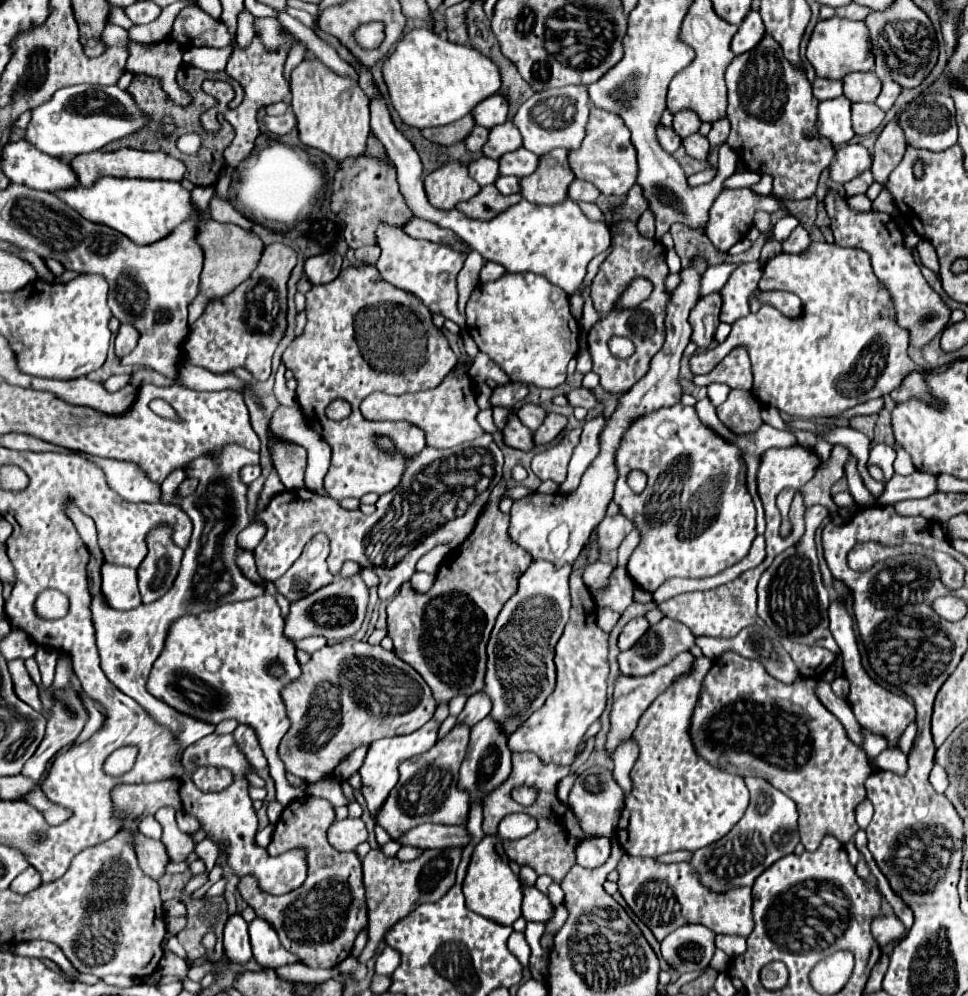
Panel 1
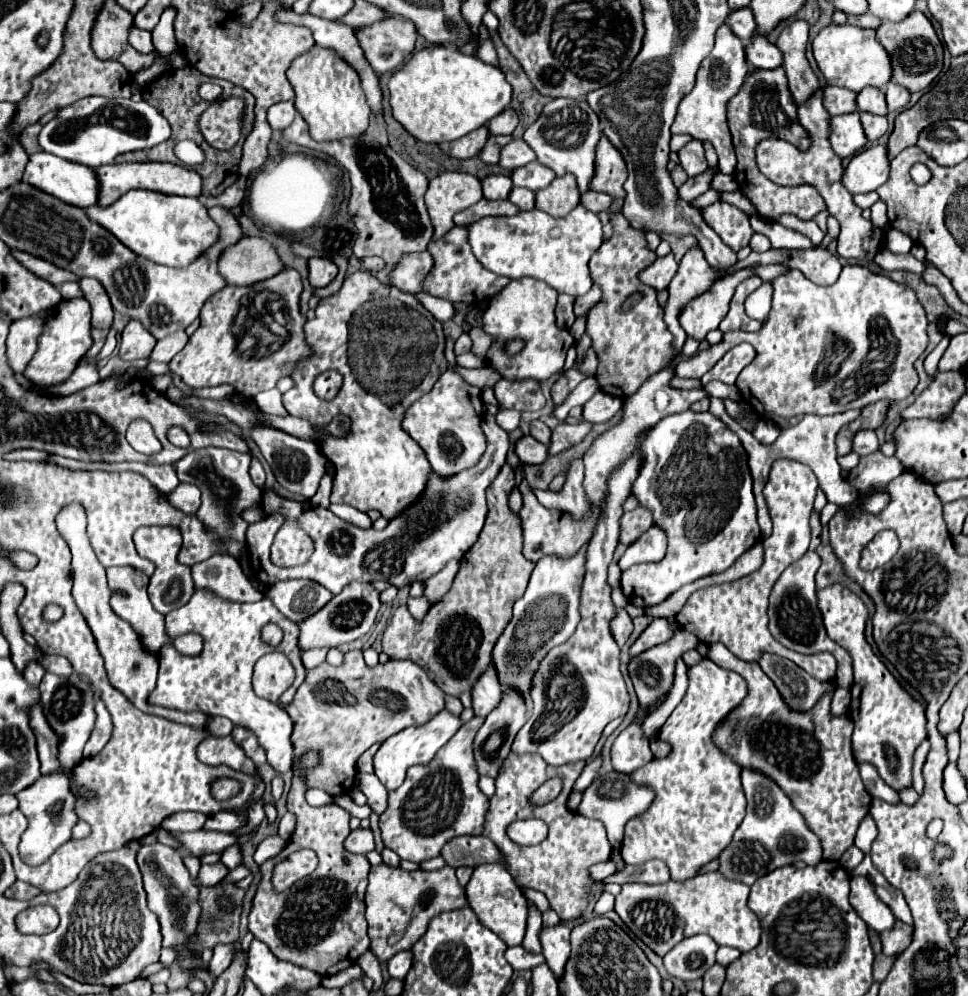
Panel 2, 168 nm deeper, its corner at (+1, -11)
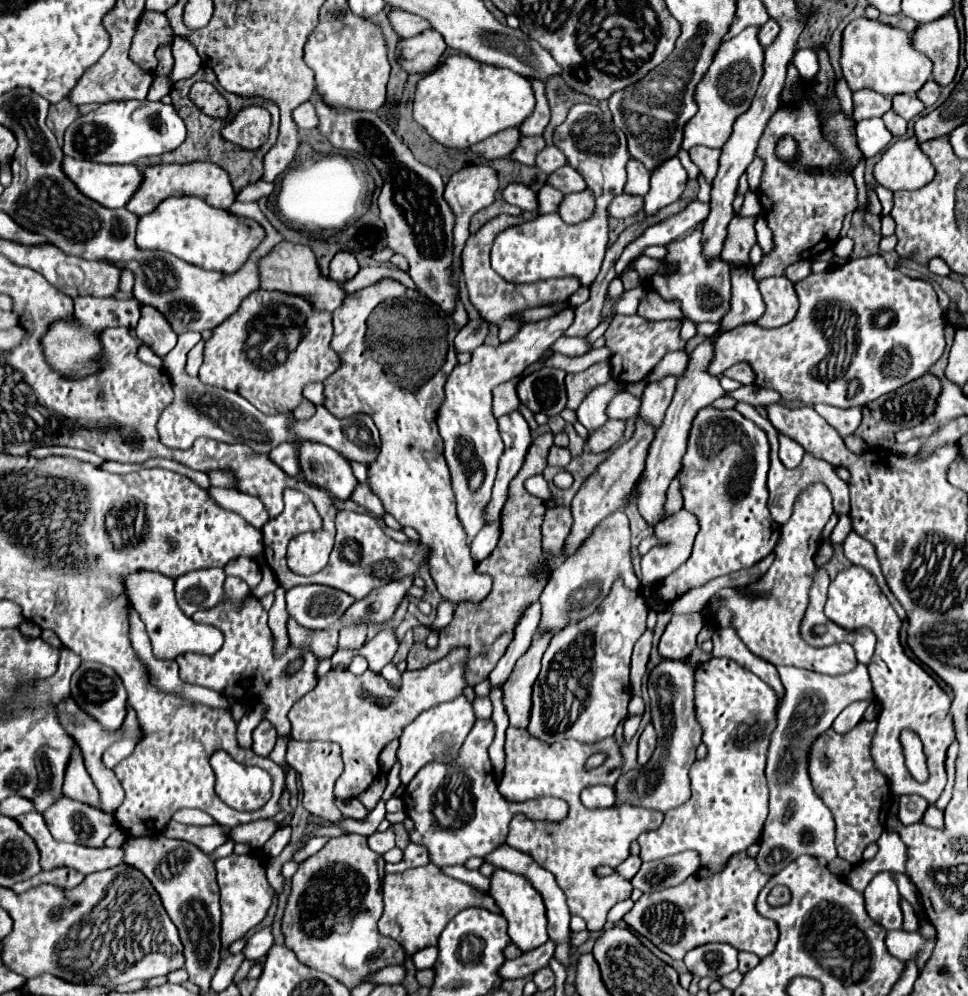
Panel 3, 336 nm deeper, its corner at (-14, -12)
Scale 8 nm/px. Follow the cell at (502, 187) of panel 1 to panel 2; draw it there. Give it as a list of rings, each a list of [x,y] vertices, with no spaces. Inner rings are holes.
[[[513,188],[509,192],[509,202],[513,202],[519,210],[533,210],[535,206],[535,194],[525,188]]]

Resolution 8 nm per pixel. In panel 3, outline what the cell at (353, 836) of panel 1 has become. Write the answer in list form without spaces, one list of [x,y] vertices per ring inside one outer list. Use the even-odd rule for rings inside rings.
[[[393,825],[390,826],[388,831],[384,831],[384,833],[380,833],[380,831],[372,833],[368,837],[368,843],[370,843],[370,849],[376,851],[376,853],[380,853],[380,855],[384,855],[386,851],[390,851],[394,847]]]

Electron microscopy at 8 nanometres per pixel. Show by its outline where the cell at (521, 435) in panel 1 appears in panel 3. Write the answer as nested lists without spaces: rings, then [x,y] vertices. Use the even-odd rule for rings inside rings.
[[[554,445],[554,447],[550,449],[550,455],[548,455],[548,465],[554,465],[554,467],[566,467],[568,463],[570,463],[570,451]]]

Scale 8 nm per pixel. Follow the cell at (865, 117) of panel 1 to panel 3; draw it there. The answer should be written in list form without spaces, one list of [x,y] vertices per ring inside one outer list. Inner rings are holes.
[[[888,111],[888,115],[884,115],[882,119],[884,119],[886,127],[892,131],[894,137],[902,137],[902,135],[906,133],[906,129],[908,129],[908,121],[902,119],[902,117],[900,117],[898,113],[894,113],[894,111]]]

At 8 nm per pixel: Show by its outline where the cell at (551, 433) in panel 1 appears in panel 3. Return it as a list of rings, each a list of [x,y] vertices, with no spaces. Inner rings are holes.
[[[610,419],[604,427],[600,427],[598,431],[594,431],[594,433],[590,435],[588,447],[590,447],[594,453],[608,451],[610,447],[614,447],[614,445],[622,439],[624,429],[626,429],[626,421],[614,421],[614,419]]]

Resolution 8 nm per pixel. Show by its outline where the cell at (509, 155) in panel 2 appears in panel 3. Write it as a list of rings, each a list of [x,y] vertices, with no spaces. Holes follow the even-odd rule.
[[[546,147],[542,151],[542,155],[536,159],[536,167],[540,167],[544,173],[554,173],[556,169],[564,167],[568,163],[566,155],[558,149],[558,147]]]

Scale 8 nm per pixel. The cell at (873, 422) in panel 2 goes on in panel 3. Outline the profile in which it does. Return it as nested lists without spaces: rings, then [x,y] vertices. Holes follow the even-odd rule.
[[[928,371],[922,377],[898,387],[896,391],[878,397],[876,401],[872,401],[872,403],[862,407],[862,423],[856,429],[856,435],[862,437],[872,449],[892,449],[894,443],[896,443],[894,441],[894,433],[896,431],[916,427],[926,417],[932,417],[940,391],[942,391],[940,379]]]

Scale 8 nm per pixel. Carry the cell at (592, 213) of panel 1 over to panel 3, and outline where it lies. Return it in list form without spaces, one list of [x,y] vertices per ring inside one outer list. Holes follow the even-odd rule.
[[[586,189],[582,193],[566,195],[558,213],[566,223],[580,223],[580,221],[590,219],[594,215],[594,209],[596,209],[594,193],[590,189]]]

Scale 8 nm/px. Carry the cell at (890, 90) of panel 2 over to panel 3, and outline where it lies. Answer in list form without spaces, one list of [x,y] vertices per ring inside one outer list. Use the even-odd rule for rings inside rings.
[[[930,79],[930,81],[916,93],[916,97],[918,97],[920,101],[924,101],[926,107],[930,107],[930,105],[934,105],[936,99],[940,97],[940,85],[938,85],[934,79]]]

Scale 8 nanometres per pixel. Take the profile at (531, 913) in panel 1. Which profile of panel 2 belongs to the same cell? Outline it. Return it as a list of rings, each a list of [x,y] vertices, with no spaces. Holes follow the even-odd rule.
[[[565,924],[555,926],[541,926],[539,942],[543,948],[543,956],[553,970],[555,978],[561,978],[561,970],[569,958],[569,928]]]

